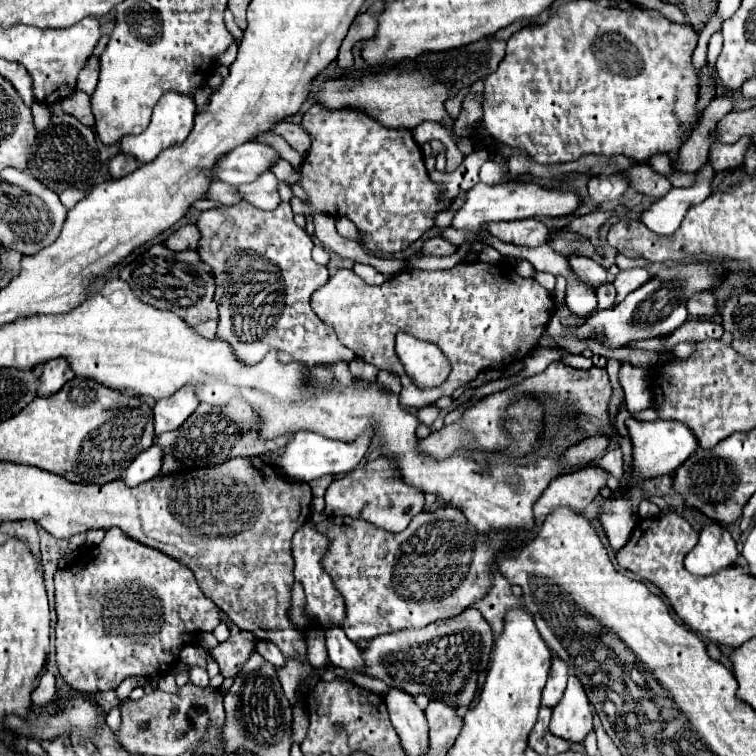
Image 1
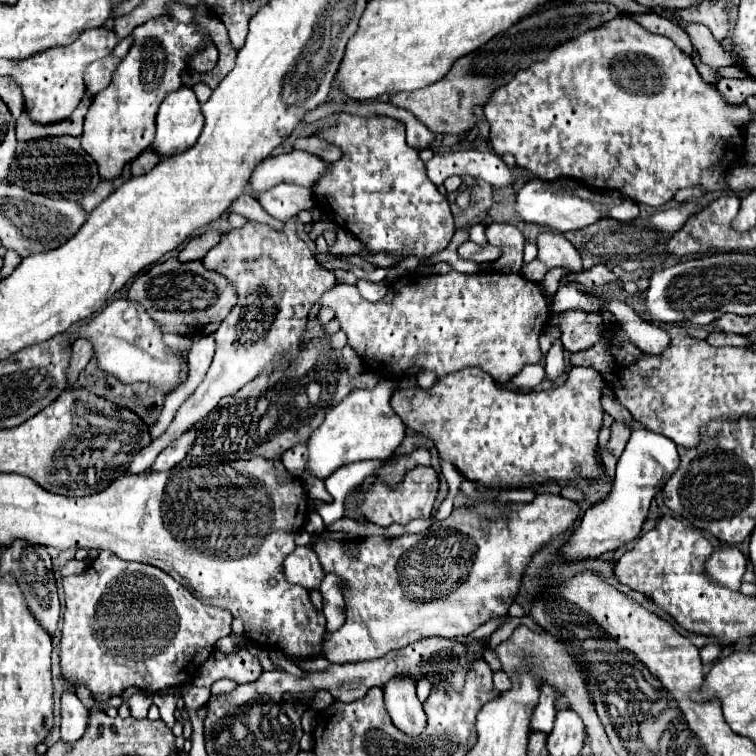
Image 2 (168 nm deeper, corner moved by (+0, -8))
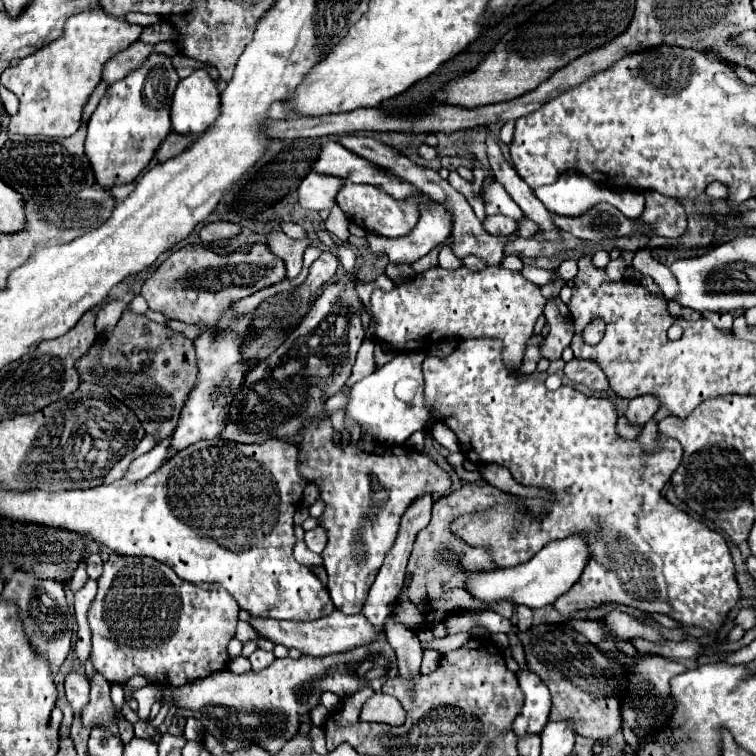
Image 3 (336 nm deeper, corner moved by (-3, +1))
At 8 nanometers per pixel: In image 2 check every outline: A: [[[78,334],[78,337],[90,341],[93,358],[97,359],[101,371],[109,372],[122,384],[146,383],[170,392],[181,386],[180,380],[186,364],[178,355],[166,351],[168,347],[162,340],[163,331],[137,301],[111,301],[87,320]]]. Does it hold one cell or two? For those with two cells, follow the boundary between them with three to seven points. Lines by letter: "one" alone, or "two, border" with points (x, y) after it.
A: one

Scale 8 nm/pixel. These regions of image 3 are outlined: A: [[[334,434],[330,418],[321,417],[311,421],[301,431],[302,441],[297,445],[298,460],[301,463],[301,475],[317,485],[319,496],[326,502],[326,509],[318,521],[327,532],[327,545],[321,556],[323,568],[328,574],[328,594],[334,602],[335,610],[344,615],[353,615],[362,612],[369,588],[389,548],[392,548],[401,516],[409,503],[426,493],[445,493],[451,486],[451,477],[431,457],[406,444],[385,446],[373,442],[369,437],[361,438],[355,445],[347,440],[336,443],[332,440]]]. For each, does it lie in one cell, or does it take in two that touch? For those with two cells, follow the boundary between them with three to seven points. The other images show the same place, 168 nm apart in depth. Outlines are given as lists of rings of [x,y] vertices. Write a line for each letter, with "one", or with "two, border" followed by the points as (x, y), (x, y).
A: one

